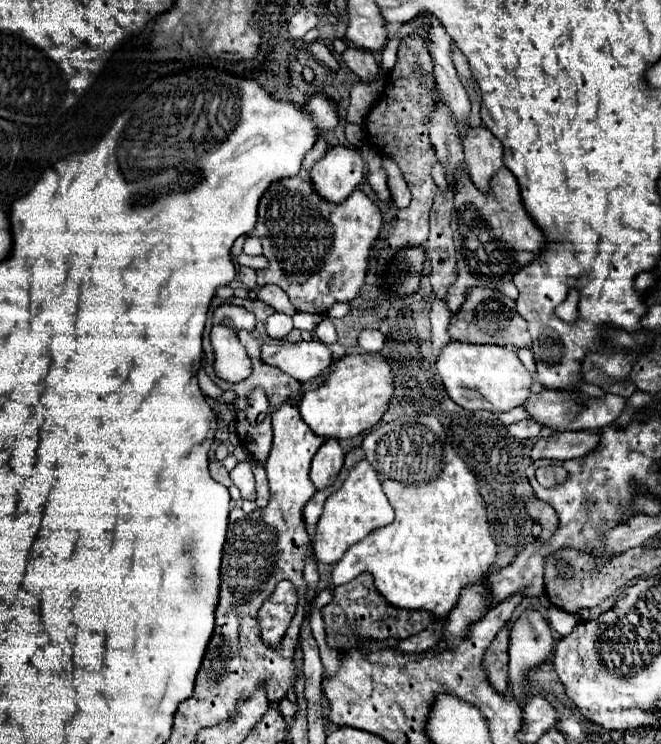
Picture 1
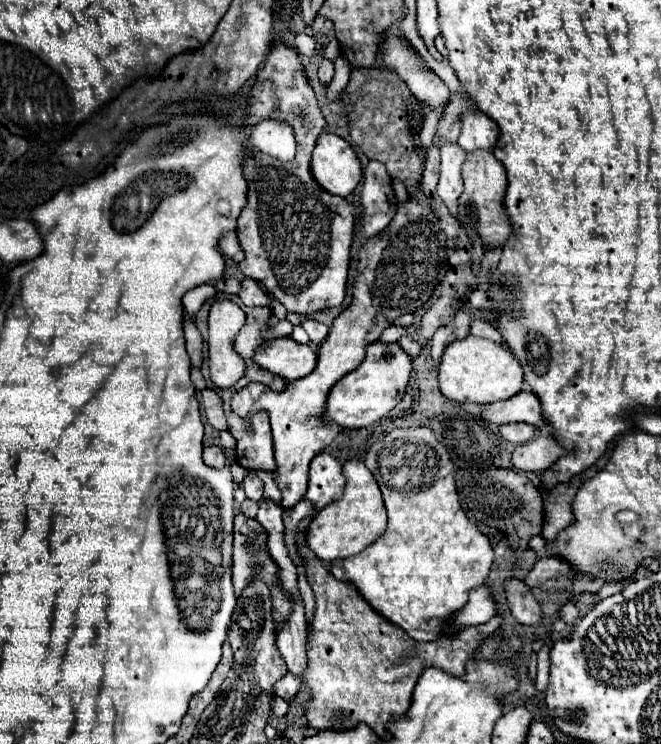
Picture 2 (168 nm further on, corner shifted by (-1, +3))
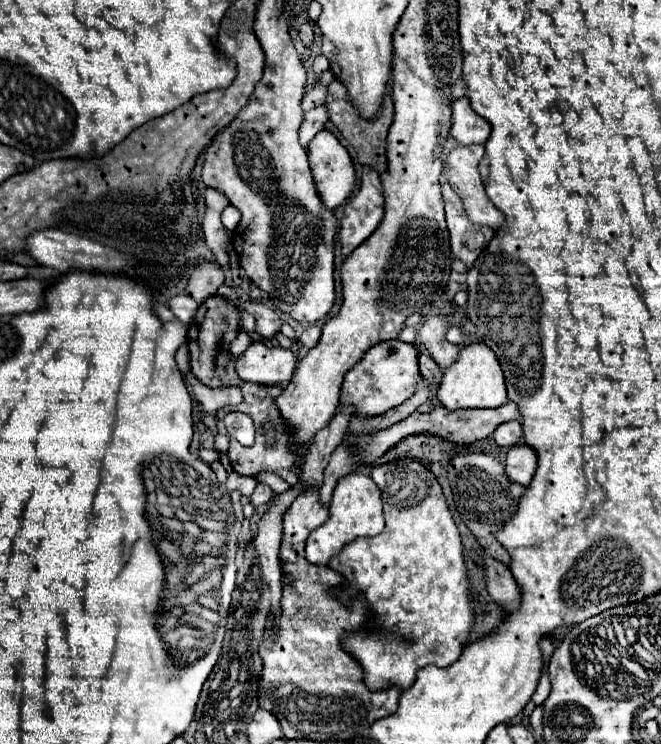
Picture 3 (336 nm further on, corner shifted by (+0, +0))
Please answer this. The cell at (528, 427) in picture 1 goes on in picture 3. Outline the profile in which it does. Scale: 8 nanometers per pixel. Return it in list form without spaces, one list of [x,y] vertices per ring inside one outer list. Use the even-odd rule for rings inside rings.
[[[517,419],[513,421],[507,421],[507,423],[501,423],[495,431],[493,431],[493,439],[497,441],[497,445],[501,447],[513,447],[517,443],[521,443],[521,423]]]

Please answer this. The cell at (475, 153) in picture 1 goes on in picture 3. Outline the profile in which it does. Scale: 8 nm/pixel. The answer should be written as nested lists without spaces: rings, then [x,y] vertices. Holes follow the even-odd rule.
[[[467,97],[453,101],[453,127],[451,127],[453,139],[457,139],[463,145],[473,145],[485,143],[489,133],[491,133],[489,123],[471,109]]]

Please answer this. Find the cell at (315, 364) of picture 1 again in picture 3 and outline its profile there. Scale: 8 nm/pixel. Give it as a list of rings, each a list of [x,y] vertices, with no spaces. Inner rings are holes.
[[[255,341],[235,361],[235,371],[247,383],[283,385],[293,377],[295,365],[297,359],[289,349],[267,347]]]

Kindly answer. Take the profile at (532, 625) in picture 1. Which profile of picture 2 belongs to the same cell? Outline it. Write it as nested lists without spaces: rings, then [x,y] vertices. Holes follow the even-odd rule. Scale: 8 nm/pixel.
[[[508,580],[506,582],[506,590],[508,590],[508,606],[510,606],[510,614],[526,626],[538,626],[542,624],[542,608],[536,602],[536,598],[532,596],[530,590],[526,590],[526,586],[522,584],[522,580]]]

